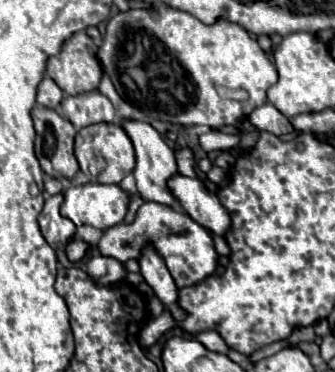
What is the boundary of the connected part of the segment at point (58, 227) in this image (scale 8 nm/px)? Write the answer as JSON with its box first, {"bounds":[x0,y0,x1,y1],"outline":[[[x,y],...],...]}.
{"bounds":[38,193,76,249],"outline":[[[62,193],[48,197],[46,203],[44,203],[44,209],[42,209],[40,217],[38,217],[42,235],[44,235],[44,239],[46,239],[54,249],[64,247],[64,245],[72,239],[72,235],[76,233],[74,223],[72,223],[70,219],[66,219],[66,217],[60,215],[60,205],[62,205],[62,201],[64,201]]]}

